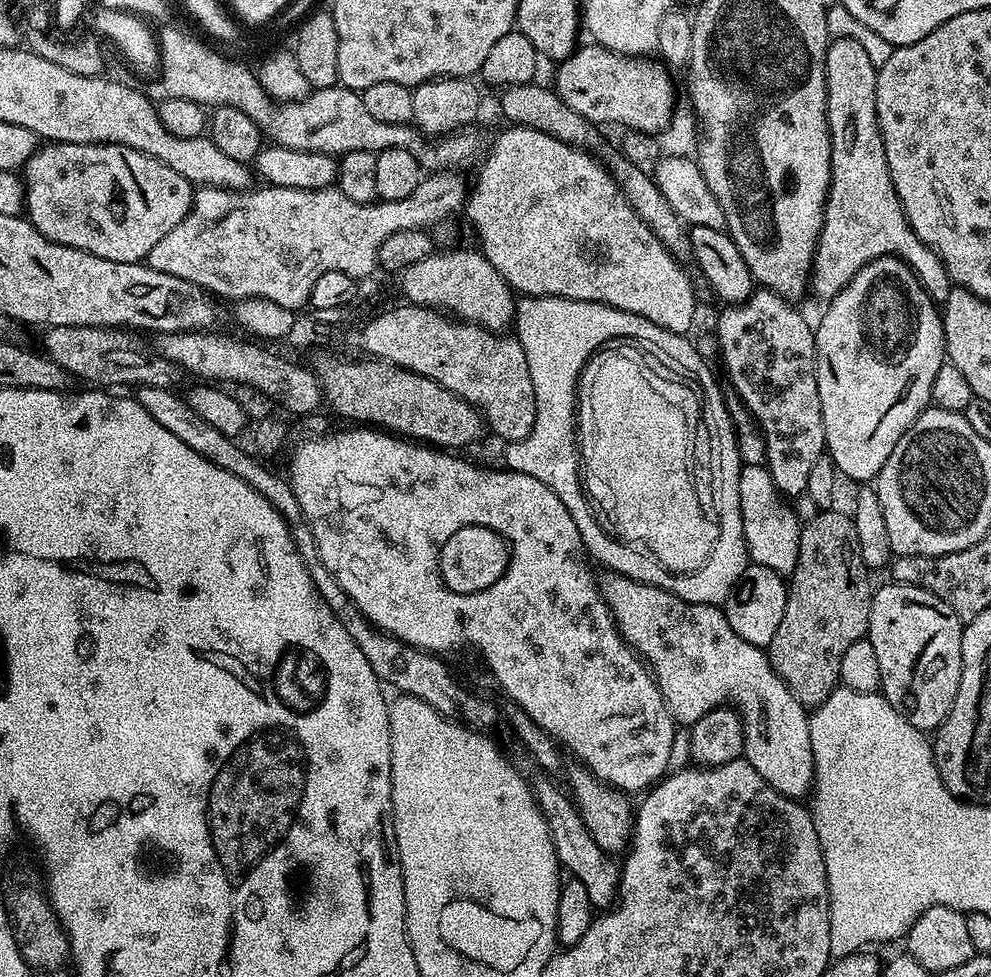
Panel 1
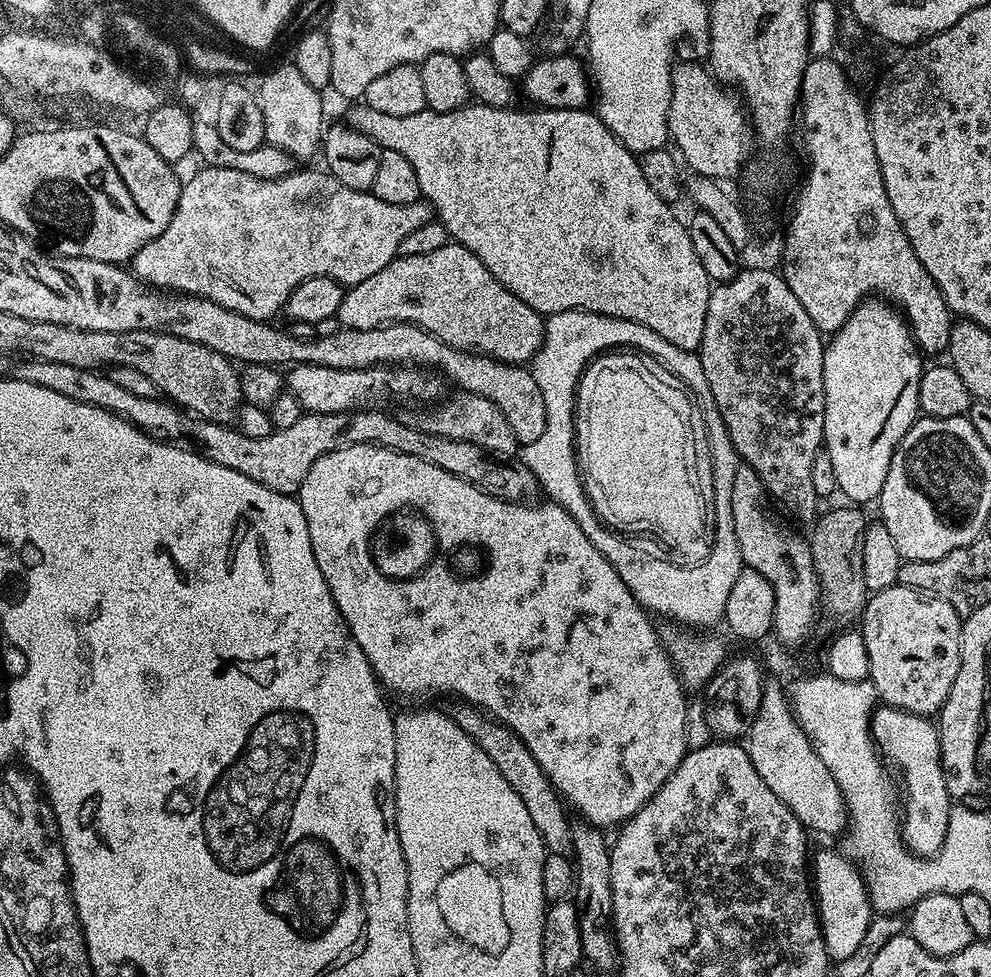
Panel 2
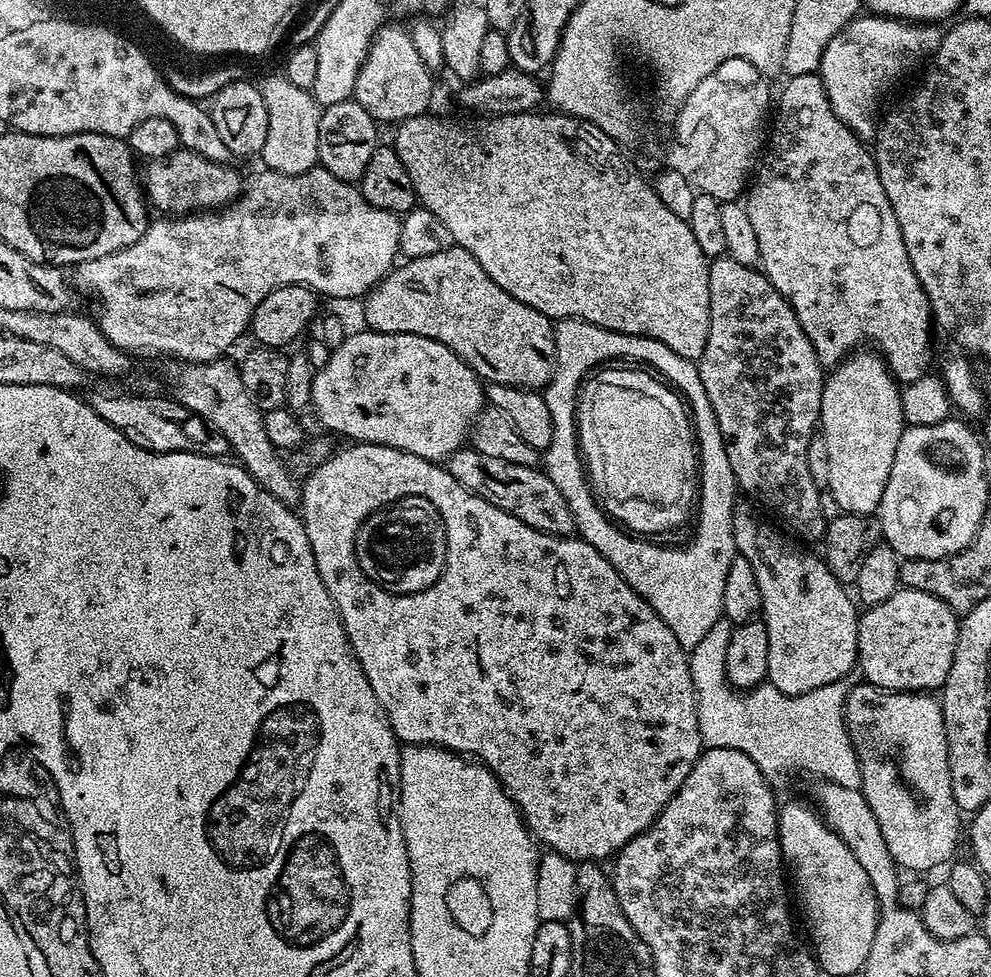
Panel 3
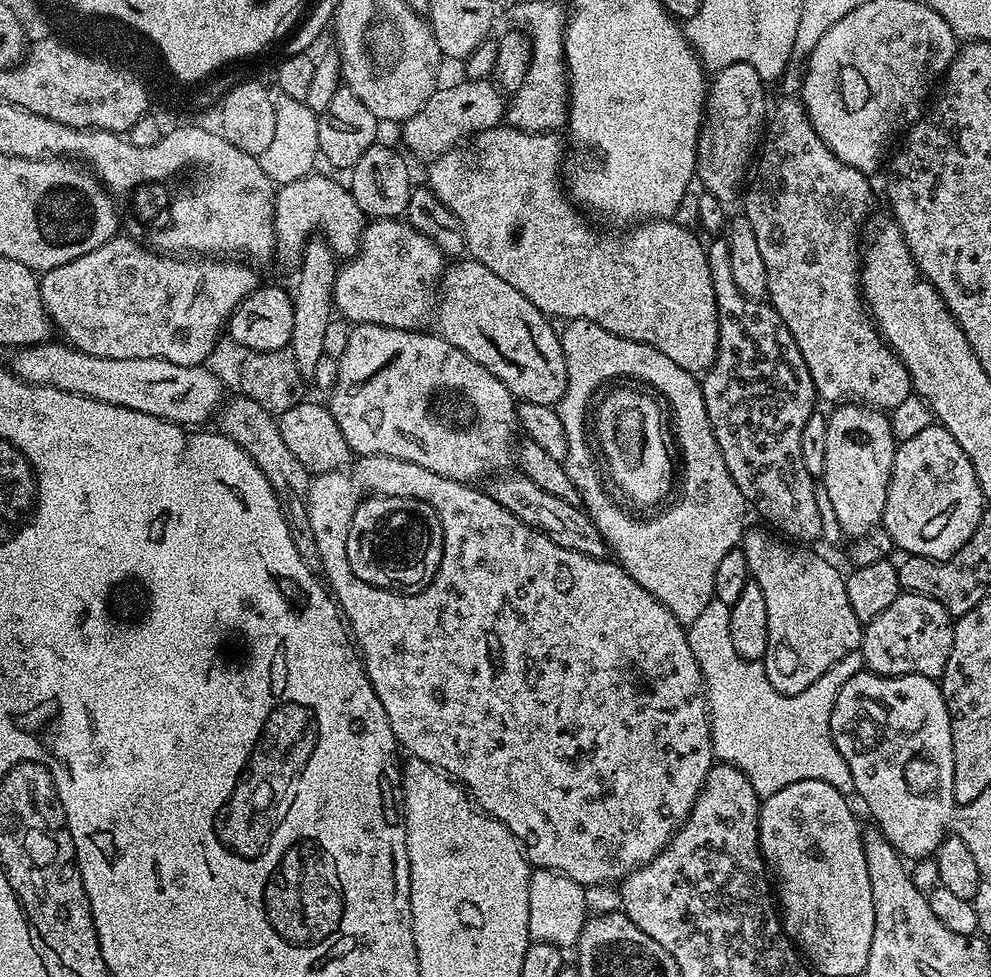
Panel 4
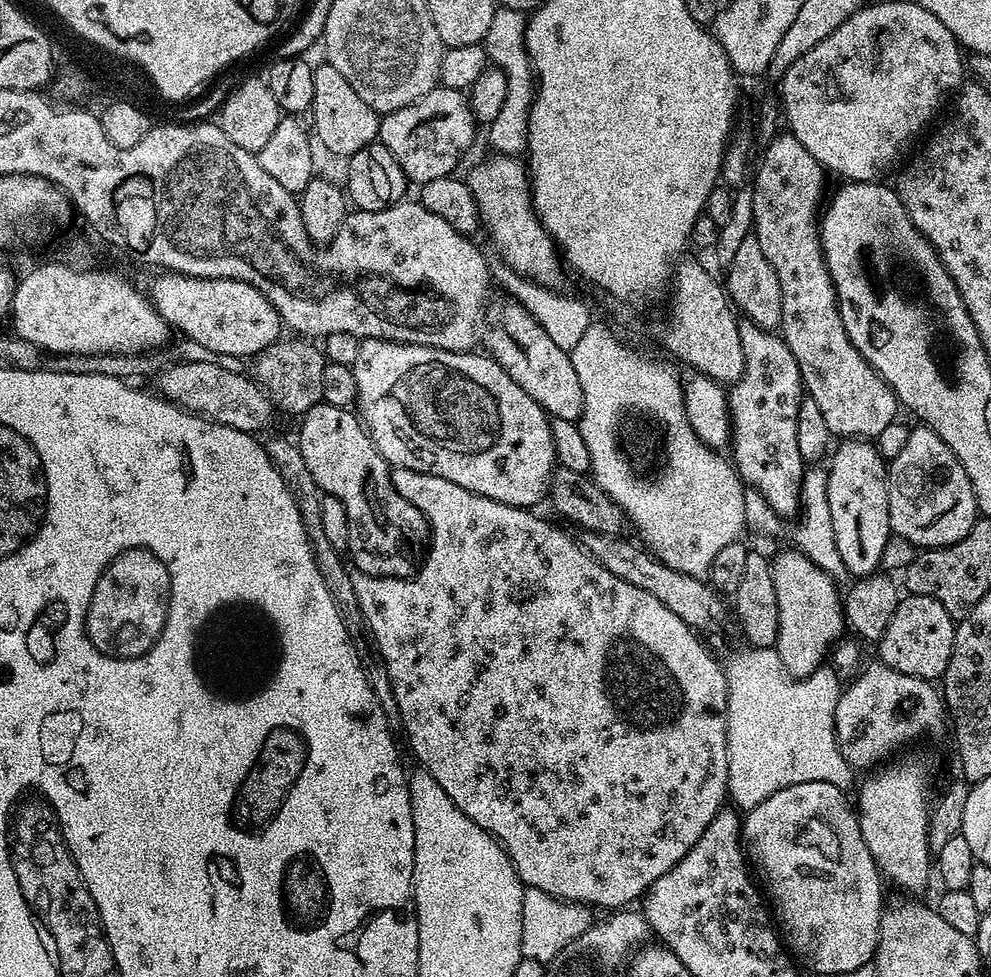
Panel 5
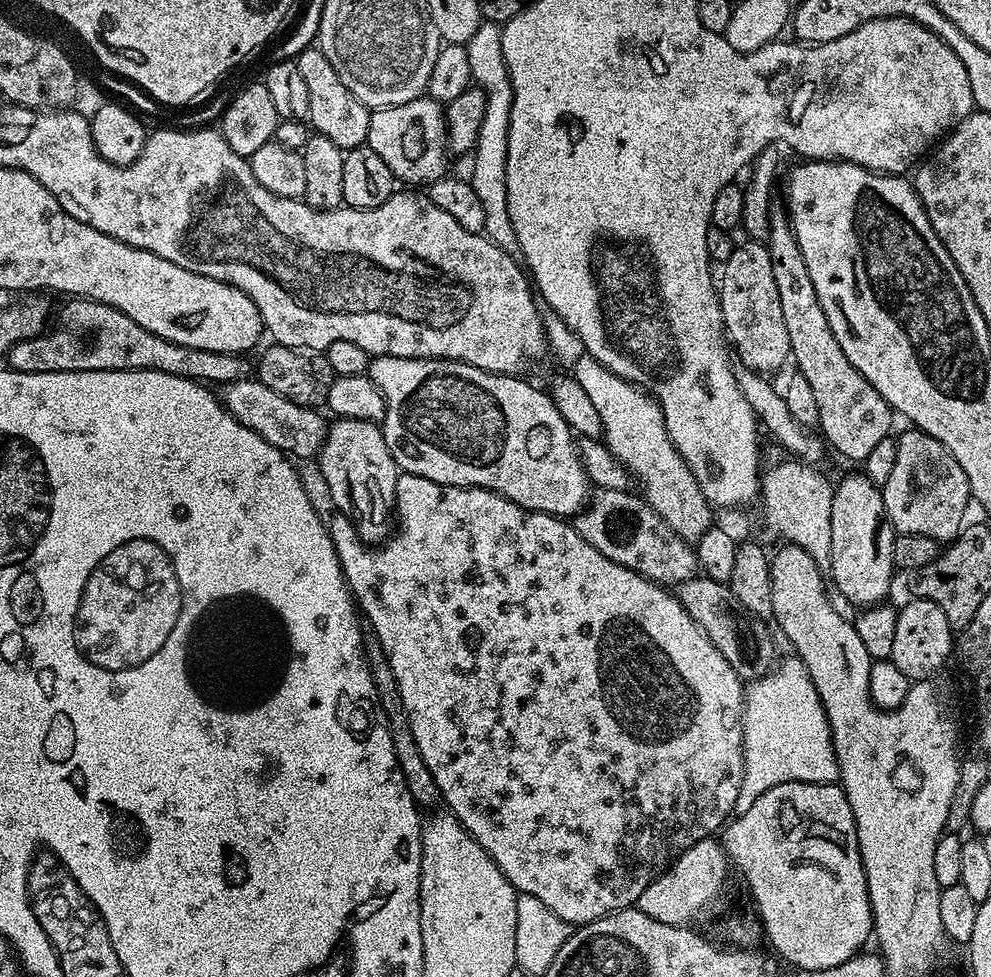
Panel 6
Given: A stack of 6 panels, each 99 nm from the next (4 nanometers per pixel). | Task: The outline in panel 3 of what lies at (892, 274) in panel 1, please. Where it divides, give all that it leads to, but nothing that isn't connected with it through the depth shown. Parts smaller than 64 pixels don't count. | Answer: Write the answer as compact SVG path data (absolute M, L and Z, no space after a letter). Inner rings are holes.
M856 350L847 358L840 361L835 368L827 373L822 390L822 406L820 407L819 431L826 438L826 454L830 454L830 478L826 491L834 498L837 509L841 513L854 516L871 516L877 511L882 502L882 490L886 490L886 482L890 478L890 466L894 466L894 454L898 450L898 442L906 427L904 415L902 414L902 398L900 397L901 385L893 380L892 373L888 370L888 365L884 363L883 355L875 351L864 352L865 350Z

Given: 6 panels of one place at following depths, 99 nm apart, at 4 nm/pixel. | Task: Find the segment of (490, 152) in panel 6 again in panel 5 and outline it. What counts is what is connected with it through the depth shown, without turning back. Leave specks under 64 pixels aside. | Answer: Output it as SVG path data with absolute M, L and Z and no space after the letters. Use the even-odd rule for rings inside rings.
M500 6L482 41L489 61L506 74L506 102L503 103L498 118L494 118L494 122L486 128L488 140L492 143L491 151L501 156L517 157L525 151L528 143L528 115L532 109L534 73L532 64L528 61L528 48L524 45L525 27L525 13Z

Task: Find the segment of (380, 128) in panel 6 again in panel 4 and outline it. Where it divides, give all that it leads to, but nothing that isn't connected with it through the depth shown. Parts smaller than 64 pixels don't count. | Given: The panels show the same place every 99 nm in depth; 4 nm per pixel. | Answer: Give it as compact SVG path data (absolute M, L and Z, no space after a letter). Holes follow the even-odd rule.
M461 79L461 84L452 84L449 88L444 86L437 87L436 93L428 99L426 106L418 110L409 120L403 121L404 144L423 162L431 162L439 158L442 153L448 152L451 148L457 147L467 138L475 137L478 132L485 132L491 128L497 127L506 116L506 96L501 92L491 79L487 80L469 80Z

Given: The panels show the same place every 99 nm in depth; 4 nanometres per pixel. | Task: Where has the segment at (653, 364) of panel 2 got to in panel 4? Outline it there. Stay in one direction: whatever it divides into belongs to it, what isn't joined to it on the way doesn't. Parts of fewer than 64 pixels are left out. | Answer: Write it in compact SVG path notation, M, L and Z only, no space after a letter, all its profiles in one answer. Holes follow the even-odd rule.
M617 373L596 383L584 403L583 442L587 445L588 456L595 468L600 490L613 508L620 509L628 520L646 522L644 514L654 512L652 500L660 498L668 488L672 466L668 460L668 430L676 428L674 418L668 418L668 408L664 408L664 398L668 396L662 388L654 387L652 380L642 382L632 373Z

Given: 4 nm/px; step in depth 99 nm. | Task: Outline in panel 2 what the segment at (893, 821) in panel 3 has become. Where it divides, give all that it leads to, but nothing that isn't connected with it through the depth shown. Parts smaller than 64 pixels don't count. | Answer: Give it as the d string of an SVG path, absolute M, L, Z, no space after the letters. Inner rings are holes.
M877 707L869 723L872 741L879 755L902 772L901 836L904 844L918 856L934 856L945 841L952 809L952 799L946 790L944 768L941 766L940 733L927 717L902 711L900 708Z

